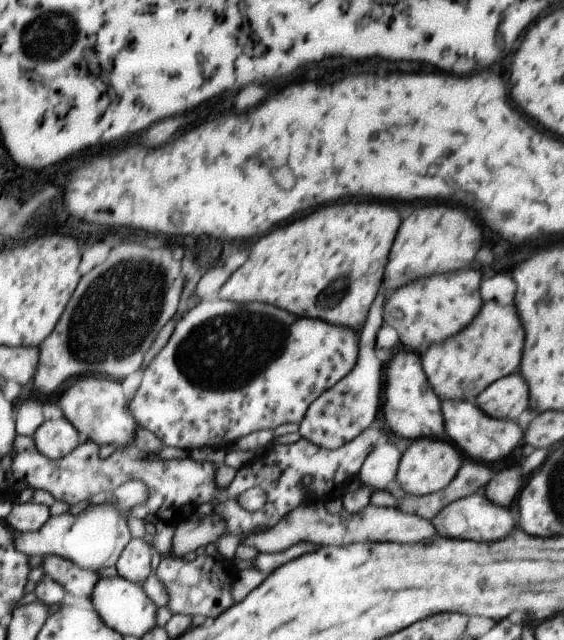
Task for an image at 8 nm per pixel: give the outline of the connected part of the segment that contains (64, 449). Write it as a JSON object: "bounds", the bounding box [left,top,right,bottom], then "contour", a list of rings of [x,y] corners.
{"bounds":[34,416,80,459],"contour":[[[65,416],[47,420],[35,432],[34,442],[48,458],[59,459],[69,455],[80,446],[78,429]]]}

